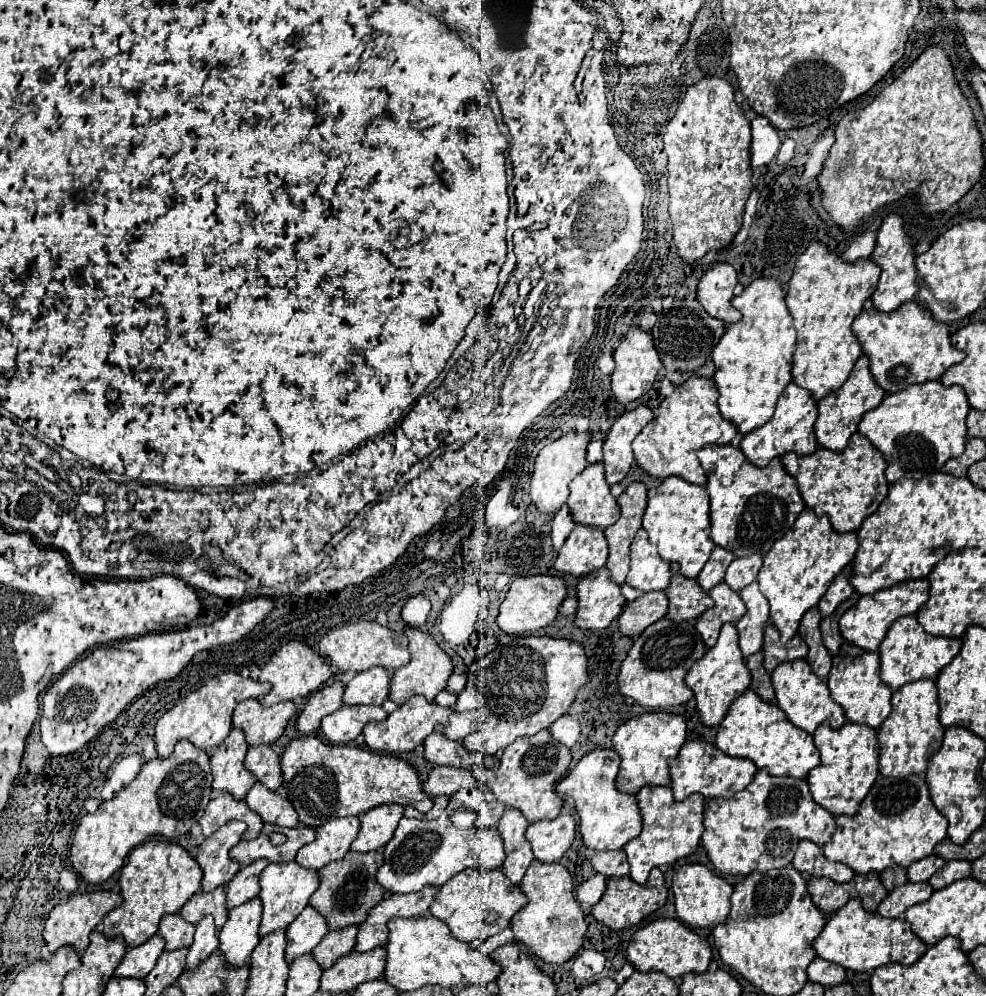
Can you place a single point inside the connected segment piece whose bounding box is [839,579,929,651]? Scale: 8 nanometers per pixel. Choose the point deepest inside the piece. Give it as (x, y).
(865, 624)

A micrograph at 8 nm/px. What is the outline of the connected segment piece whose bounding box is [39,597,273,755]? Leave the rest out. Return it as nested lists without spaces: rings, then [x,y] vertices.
[[[257,597],[233,607],[225,617],[207,627],[187,627],[171,633],[149,633],[137,639],[99,647],[71,665],[59,681],[43,697],[41,709],[41,741],[51,755],[69,755],[87,745],[109,721],[113,721],[123,707],[139,693],[157,681],[173,679],[195,653],[207,651],[211,645],[229,645],[247,635],[269,611],[273,601]]]

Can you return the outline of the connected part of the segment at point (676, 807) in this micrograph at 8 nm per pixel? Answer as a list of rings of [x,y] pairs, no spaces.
[[[645,785],[637,793],[637,801],[643,813],[643,831],[639,837],[635,837],[631,843],[627,843],[623,849],[627,853],[627,861],[631,865],[629,877],[637,883],[645,883],[649,877],[649,871],[653,867],[669,865],[677,859],[687,857],[693,853],[699,845],[699,839],[703,835],[703,809],[705,809],[705,797],[699,797],[699,793],[687,797],[685,801],[675,801],[671,787],[653,787]]]

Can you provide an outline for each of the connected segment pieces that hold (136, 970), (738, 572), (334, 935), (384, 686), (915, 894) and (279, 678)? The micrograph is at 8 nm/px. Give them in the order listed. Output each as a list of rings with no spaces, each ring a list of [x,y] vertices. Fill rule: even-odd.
[[[157,933],[151,939],[147,939],[143,945],[129,947],[119,967],[115,969],[115,977],[143,979],[157,965],[157,959],[163,953],[163,949],[165,949],[165,941]]]
[[[759,553],[751,555],[751,557],[739,557],[735,559],[725,575],[725,583],[733,589],[733,591],[741,591],[745,585],[753,583],[757,579],[757,573],[761,569],[763,557]]]
[[[349,925],[347,929],[335,929],[329,931],[321,943],[311,951],[313,957],[317,959],[317,963],[323,969],[329,969],[339,957],[347,955],[353,947],[355,947],[355,939],[357,939],[357,929],[355,925]]]
[[[367,669],[357,673],[353,681],[347,683],[343,703],[345,705],[381,705],[387,699],[391,673],[385,669]]]
[[[927,881],[921,883],[905,883],[899,889],[893,889],[885,901],[879,905],[877,913],[883,917],[901,917],[905,909],[909,909],[915,903],[923,903],[931,897],[931,885]]]
[[[287,641],[263,667],[261,667],[261,675],[259,681],[269,681],[273,685],[273,689],[261,699],[261,705],[269,707],[281,701],[297,701],[303,699],[311,693],[315,693],[329,677],[331,677],[331,663],[327,661],[327,657],[323,657],[321,653],[317,653],[315,649],[311,649],[307,643],[303,641]]]

